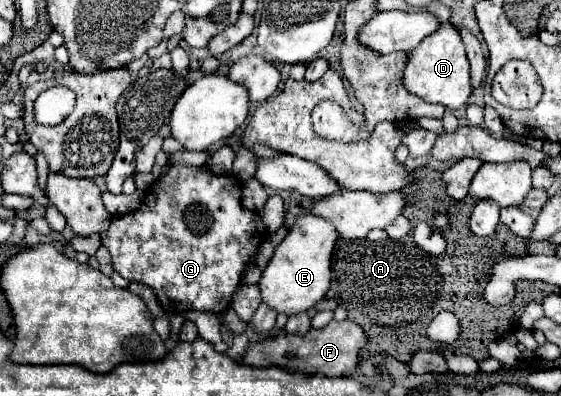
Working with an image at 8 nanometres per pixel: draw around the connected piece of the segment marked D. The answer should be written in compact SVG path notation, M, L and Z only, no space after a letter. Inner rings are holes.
M449 22L441 24L435 34L427 36L413 52L409 52L409 60L403 72L403 84L411 94L423 98L425 102L443 104L449 110L467 104L467 98L471 96L469 60L461 34L455 26L449 26Z

